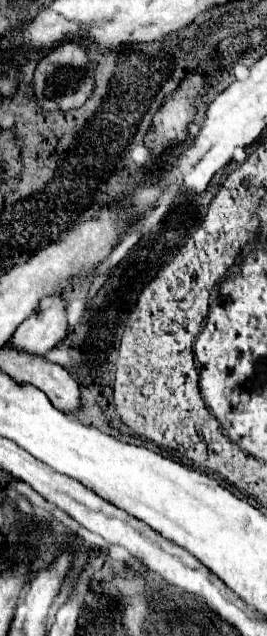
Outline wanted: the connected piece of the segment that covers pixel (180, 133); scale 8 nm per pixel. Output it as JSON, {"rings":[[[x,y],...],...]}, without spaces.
{"rings":[[[188,74],[182,80],[180,88],[162,104],[160,112],[154,116],[154,126],[146,136],[146,146],[152,154],[158,156],[166,144],[186,138],[188,124],[196,114],[192,100],[200,98],[204,94],[204,88],[206,84],[202,74]]]}

